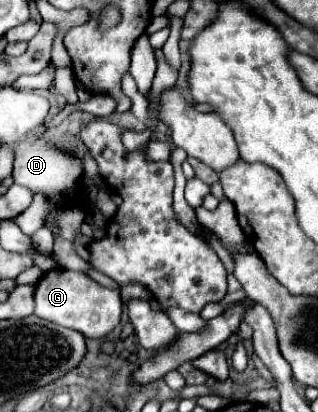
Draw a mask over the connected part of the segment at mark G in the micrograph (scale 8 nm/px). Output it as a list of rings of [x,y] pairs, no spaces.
[[[53,268],[41,276],[35,286],[35,316],[55,322],[59,326],[81,332],[87,338],[105,338],[119,324],[123,310],[123,302],[119,298],[119,290],[107,288],[91,280],[87,274]]]

